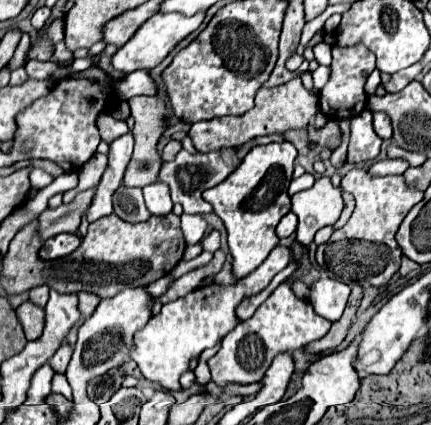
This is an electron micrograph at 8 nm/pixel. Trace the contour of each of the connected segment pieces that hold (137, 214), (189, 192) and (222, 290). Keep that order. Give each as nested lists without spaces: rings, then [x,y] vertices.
[[[119,186],[117,192],[113,194],[113,210],[121,220],[131,222],[131,224],[147,222],[151,218],[151,212],[147,210],[147,206],[143,202],[141,188]]]
[[[223,148],[219,152],[205,152],[205,154],[201,154],[201,152],[191,154],[187,150],[181,150],[173,162],[163,164],[159,180],[163,180],[171,188],[173,202],[179,202],[187,214],[209,214],[209,212],[213,212],[213,208],[211,208],[211,204],[207,204],[203,200],[201,194],[205,190],[221,184],[231,172],[237,170],[239,164],[241,164],[241,158],[237,156],[237,150],[233,150],[233,148]]]
[[[279,244],[275,250],[271,250],[267,260],[255,272],[241,278],[235,286],[219,286],[219,284],[201,286],[189,292],[187,296],[165,304],[161,312],[147,322],[147,328],[139,330],[133,338],[131,358],[137,362],[141,374],[151,382],[161,384],[165,390],[181,390],[179,378],[189,368],[189,360],[193,356],[199,356],[205,348],[211,348],[217,342],[221,342],[221,338],[237,326],[235,316],[237,304],[243,298],[255,296],[263,288],[267,288],[273,276],[281,272],[289,264],[289,260],[291,260],[289,248]]]

